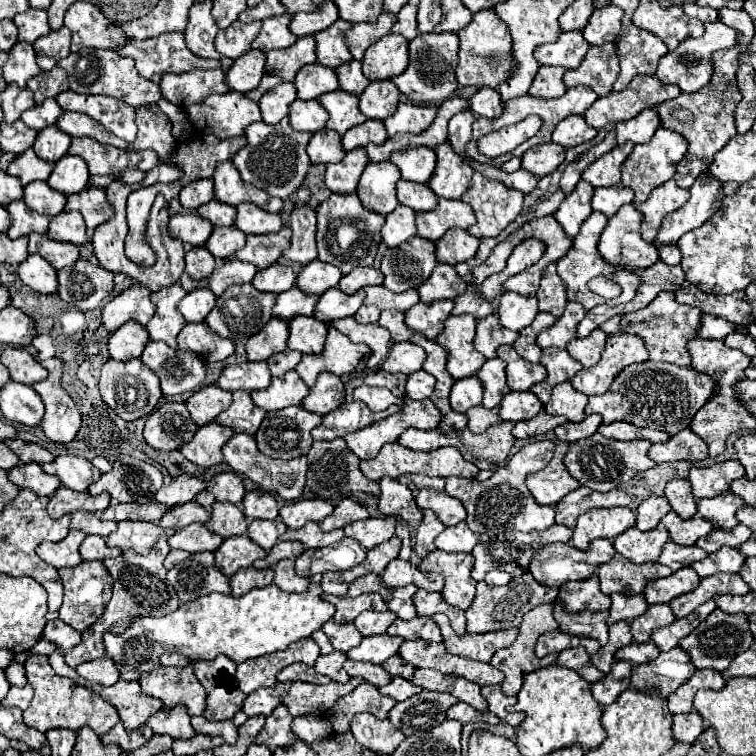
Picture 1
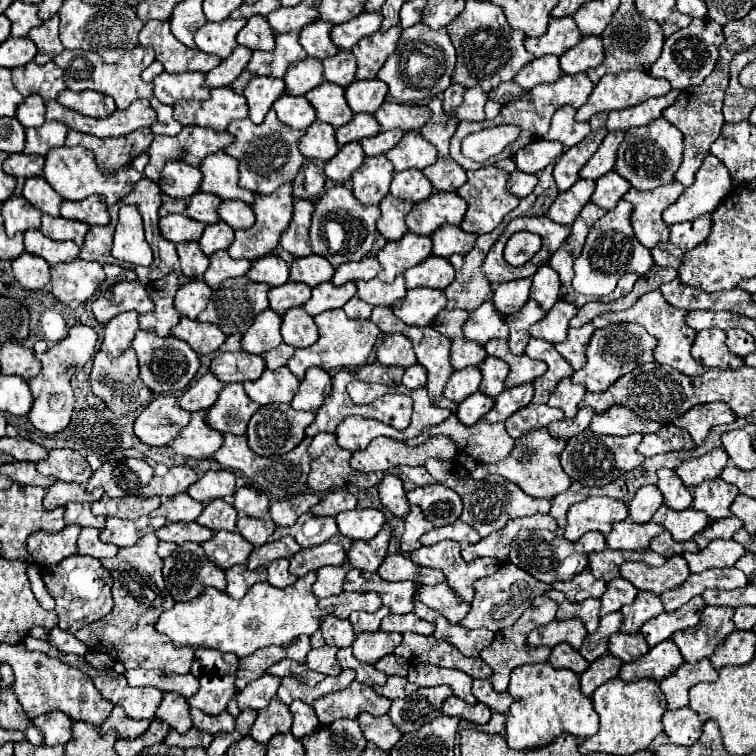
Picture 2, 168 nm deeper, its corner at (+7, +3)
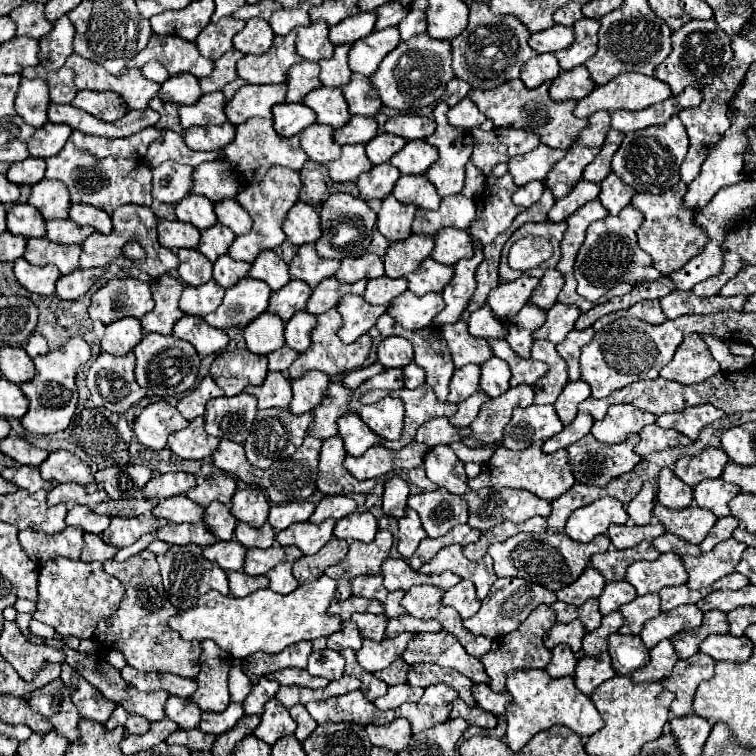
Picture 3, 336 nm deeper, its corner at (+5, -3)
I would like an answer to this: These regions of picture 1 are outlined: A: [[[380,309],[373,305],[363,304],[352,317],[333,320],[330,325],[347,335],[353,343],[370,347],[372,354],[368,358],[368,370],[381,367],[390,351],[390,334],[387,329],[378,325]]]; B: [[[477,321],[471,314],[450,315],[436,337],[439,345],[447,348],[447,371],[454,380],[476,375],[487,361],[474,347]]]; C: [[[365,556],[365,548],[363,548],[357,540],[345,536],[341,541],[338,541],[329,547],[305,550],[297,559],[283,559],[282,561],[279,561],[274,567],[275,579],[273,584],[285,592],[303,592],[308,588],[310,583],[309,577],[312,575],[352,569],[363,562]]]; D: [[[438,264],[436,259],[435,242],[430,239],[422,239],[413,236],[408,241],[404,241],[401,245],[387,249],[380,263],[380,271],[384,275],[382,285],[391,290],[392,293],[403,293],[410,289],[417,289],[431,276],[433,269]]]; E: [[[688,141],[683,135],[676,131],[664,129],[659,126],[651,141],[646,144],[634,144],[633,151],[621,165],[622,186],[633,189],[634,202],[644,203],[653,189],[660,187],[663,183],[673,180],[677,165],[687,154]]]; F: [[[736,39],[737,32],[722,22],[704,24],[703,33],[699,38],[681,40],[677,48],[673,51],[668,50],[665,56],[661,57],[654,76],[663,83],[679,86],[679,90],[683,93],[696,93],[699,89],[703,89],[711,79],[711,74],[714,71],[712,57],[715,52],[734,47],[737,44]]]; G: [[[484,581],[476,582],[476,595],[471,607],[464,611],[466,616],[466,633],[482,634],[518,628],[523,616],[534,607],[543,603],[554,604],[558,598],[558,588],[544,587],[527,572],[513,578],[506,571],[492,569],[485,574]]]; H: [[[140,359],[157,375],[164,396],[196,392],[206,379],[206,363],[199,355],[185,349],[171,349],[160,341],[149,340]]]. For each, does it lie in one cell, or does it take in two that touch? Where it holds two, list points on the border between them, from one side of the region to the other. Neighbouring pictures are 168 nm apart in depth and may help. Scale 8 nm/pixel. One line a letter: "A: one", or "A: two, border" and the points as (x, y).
A: two, border (352, 317), (363, 324), (377, 323)
B: one
C: two, border (294, 560), (294, 570), (300, 576), (308, 578)
D: one
E: one
F: one
G: two, border (513, 578), (506, 584), (497, 586), (484, 582)
H: one

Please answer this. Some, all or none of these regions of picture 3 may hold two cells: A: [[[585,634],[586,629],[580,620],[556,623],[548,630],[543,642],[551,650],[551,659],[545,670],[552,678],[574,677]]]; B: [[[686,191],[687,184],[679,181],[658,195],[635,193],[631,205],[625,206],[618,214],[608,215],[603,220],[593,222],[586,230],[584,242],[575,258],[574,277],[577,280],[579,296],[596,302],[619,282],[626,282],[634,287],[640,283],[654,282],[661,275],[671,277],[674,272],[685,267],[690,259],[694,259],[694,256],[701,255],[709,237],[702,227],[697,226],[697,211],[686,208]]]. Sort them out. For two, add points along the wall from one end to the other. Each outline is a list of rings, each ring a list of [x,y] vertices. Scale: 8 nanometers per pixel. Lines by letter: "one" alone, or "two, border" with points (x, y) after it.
A: two, border (551, 650), (558, 643), (565, 643), (578, 655)
B: two, border (631, 206), (637, 208), (644, 217), (635, 232), (637, 244), (661, 274)

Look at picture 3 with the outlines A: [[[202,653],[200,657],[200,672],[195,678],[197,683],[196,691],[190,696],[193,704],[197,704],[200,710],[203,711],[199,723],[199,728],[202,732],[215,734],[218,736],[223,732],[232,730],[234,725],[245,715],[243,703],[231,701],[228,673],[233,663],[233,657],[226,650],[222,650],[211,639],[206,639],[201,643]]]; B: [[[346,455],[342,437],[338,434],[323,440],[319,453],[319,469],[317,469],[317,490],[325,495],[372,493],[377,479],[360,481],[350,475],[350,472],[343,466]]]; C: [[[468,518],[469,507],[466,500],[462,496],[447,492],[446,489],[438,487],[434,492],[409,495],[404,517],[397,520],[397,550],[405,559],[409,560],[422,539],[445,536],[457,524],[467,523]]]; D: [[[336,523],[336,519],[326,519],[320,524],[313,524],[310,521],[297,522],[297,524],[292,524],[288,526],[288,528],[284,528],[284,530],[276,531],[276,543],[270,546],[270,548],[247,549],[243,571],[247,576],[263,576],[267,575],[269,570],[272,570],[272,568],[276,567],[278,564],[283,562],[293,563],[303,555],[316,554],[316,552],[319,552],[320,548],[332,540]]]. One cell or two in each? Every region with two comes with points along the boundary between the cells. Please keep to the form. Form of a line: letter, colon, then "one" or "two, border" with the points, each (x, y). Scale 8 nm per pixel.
A: two, border (231, 701), (221, 711), (203, 712)
B: one
C: two, border (407, 507), (409, 506), (415, 511), (427, 536)
D: two, border (276, 542), (280, 545), (293, 544), (303, 554)

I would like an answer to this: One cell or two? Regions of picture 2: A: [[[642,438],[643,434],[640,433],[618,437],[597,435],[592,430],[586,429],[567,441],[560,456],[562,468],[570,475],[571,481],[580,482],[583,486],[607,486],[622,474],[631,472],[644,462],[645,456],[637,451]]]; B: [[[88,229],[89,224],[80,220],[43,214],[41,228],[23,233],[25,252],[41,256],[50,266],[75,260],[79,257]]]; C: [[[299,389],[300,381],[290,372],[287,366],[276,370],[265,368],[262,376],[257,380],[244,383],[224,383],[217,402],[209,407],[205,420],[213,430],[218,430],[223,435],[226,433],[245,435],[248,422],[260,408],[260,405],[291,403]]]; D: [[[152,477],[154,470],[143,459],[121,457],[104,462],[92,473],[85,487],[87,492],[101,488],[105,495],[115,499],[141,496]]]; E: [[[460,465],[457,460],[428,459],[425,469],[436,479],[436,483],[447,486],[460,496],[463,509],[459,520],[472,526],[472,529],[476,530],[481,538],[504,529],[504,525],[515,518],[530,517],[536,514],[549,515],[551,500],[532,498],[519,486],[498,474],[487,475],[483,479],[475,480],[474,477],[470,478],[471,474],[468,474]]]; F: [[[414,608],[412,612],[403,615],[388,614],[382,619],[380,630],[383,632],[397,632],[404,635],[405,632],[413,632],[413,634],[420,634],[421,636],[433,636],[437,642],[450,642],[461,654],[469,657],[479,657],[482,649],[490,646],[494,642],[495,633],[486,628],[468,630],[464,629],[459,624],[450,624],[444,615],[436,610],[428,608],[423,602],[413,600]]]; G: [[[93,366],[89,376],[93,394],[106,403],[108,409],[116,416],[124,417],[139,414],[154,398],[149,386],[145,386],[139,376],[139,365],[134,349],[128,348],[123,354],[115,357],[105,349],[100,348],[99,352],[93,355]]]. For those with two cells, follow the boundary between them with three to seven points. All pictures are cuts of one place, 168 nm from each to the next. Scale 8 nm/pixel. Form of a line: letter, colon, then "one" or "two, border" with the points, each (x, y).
A: one
B: two, border (38, 229), (53, 239), (72, 239), (79, 246)
C: two, border (243, 383), (242, 387), (245, 393), (259, 405)
D: one
E: one
F: two, border (413, 610), (419, 617), (427, 619), (433, 625), (433, 634)
G: one

